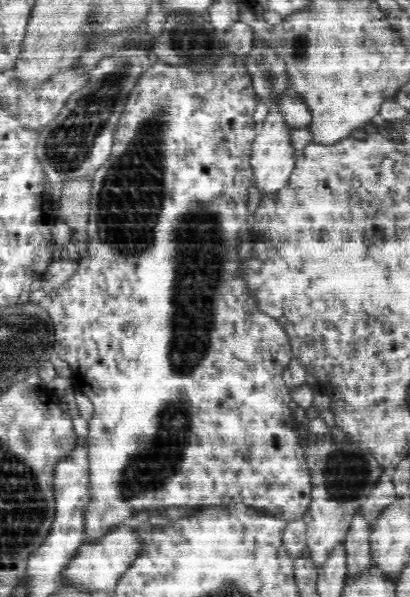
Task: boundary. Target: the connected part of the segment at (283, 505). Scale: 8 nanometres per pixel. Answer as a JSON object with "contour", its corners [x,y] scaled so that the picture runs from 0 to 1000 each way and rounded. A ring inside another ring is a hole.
{"contour":[[[551,82],[507,122],[463,117],[451,111],[422,112],[398,102],[388,106],[373,101],[366,112],[339,129],[324,152],[307,162],[285,213],[278,214],[266,266],[222,296],[224,327],[210,385],[215,405],[200,430],[180,442],[178,464],[149,477],[139,484],[141,492],[115,508],[115,524],[129,539],[129,593],[163,608],[180,645],[198,643],[198,655],[229,678],[229,693],[215,705],[215,730],[207,739],[217,771],[210,812],[217,814],[220,839],[200,858],[202,906],[212,899],[217,906],[254,899],[256,893],[263,893],[256,886],[280,886],[295,873],[320,866],[320,859],[363,849],[598,843],[685,863],[695,873],[715,873],[739,866],[759,843],[759,797],[744,776],[744,739],[734,739],[734,707],[724,705],[717,690],[705,683],[712,652],[695,647],[685,633],[715,598],[702,556],[666,529],[646,528],[634,519],[632,509],[593,472],[578,420],[563,417],[580,414],[583,397],[598,395],[595,385],[605,380],[602,317],[617,310],[610,263],[624,226],[617,189],[627,174],[600,112]],[[437,762],[446,762],[446,776],[422,779]]]}

